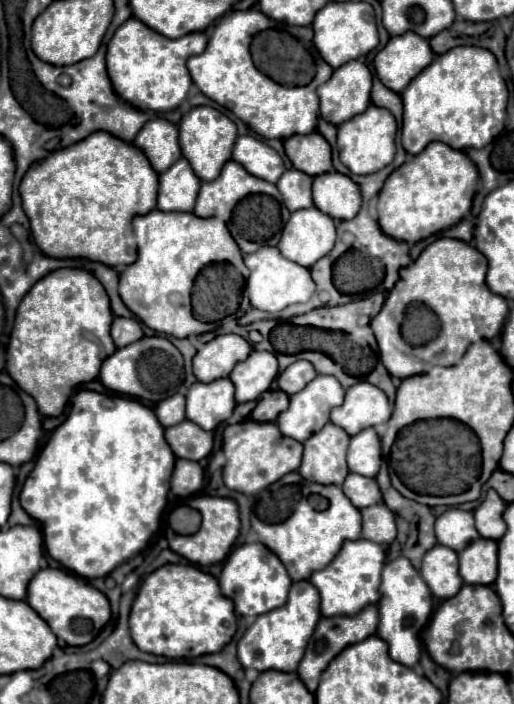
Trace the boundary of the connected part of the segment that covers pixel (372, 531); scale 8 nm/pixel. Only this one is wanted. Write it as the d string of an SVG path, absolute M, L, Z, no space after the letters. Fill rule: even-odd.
M377 503L361 509L363 515L363 539L369 539L379 545L389 545L395 535L395 515L387 509L387 505Z

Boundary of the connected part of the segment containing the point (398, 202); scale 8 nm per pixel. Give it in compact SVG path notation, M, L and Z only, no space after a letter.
M437 141L429 143L419 155L387 177L377 203L379 227L385 235L405 243L419 243L429 235L453 227L471 209L477 177L477 167L463 151Z

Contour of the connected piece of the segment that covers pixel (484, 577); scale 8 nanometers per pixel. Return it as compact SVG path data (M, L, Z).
M477 539L459 553L461 577L469 585L491 585L497 579L497 541Z

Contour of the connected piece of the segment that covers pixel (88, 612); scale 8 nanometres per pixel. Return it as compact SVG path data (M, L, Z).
M51 567L41 569L29 583L27 603L53 629L57 639L73 647L91 643L99 635L103 625L111 619L107 597L99 589L89 585L85 579L75 577L63 569L51 569Z

